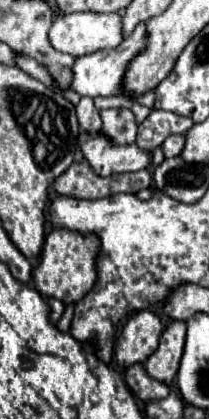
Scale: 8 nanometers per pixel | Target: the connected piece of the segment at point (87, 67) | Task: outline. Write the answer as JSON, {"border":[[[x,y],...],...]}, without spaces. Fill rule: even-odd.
{"border":[[[139,24],[129,38],[125,38],[119,48],[111,52],[95,52],[83,58],[77,58],[73,64],[73,78],[71,78],[71,90],[77,92],[79,96],[111,96],[111,94],[121,94],[121,80],[125,74],[127,64],[131,58],[145,46],[145,24]]]}

